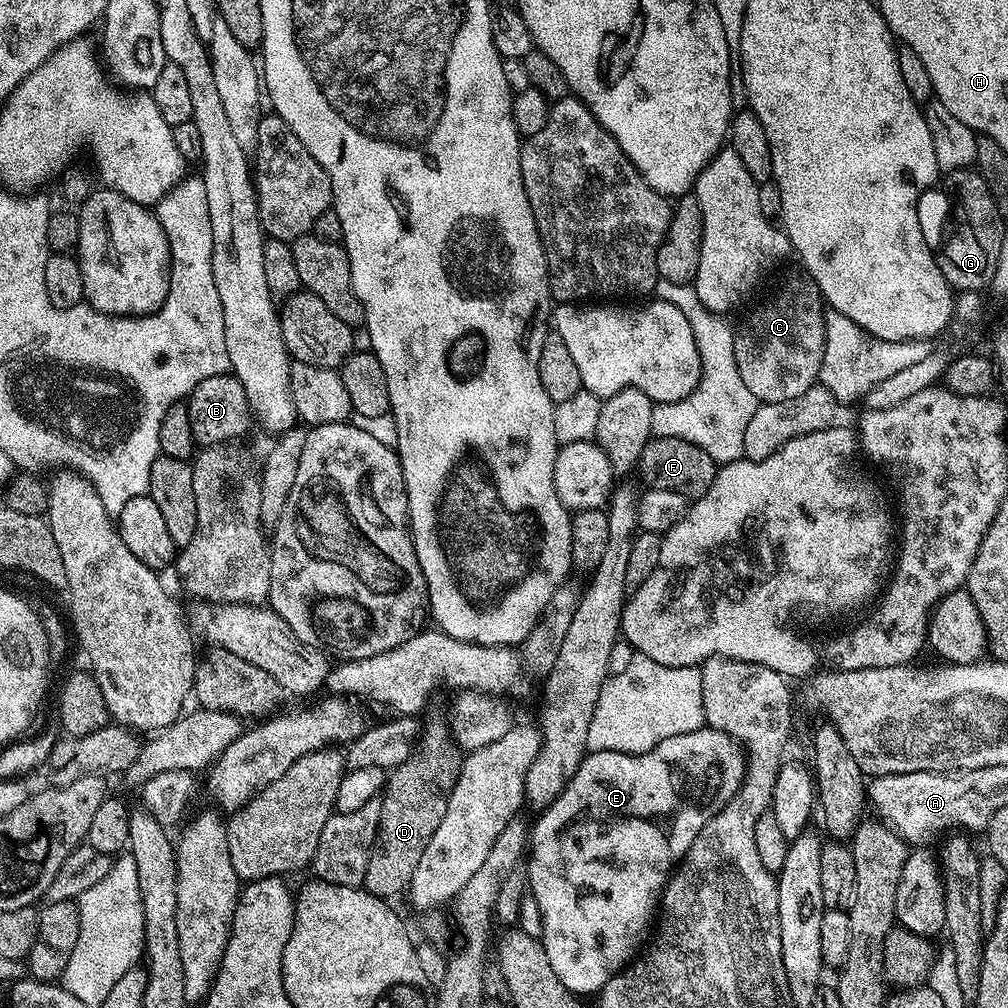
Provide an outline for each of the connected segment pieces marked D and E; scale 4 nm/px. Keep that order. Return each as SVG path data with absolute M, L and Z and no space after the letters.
M432 720L423 725L418 743L408 757L387 773L380 802L380 825L376 841L366 866L363 887L376 896L393 898L407 889L418 862L434 838L442 818L446 814L446 802L458 782L462 749L444 720Z
M707 726L694 730L690 734L674 734L674 738L666 738L658 742L645 752L588 752L584 761L578 766L576 773L570 778L570 782L558 794L558 798L548 808L539 813L536 825L530 828L530 855L528 860L528 884L532 887L531 899L540 912L542 930L538 933L538 939L546 950L546 958L550 958L550 966L554 974L558 974L562 986L566 990L576 993L581 998L588 998L588 995L599 993L600 989L610 982L612 976L617 976L622 969L632 963L634 957L641 951L646 937L650 932L650 925L658 912L658 905L662 900L664 885L674 869L684 859L686 850L694 842L694 838L734 798L734 794L740 789L744 781L746 771L746 757L739 744L731 736L722 734L718 730Z

